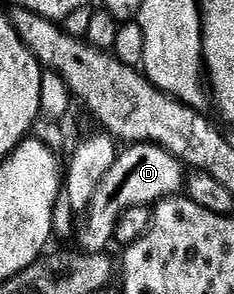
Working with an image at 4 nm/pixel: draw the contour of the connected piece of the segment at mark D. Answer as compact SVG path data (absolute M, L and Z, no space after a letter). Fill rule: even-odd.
M136 143L119 150L112 169L100 185L96 185L96 197L84 212L84 218L76 231L76 243L84 251L105 252L106 246L114 243L116 221L124 209L136 205L150 207L163 199L177 196L187 182L188 171L181 159L168 153L163 147L154 143ZM180 190L180 191L178 191Z

